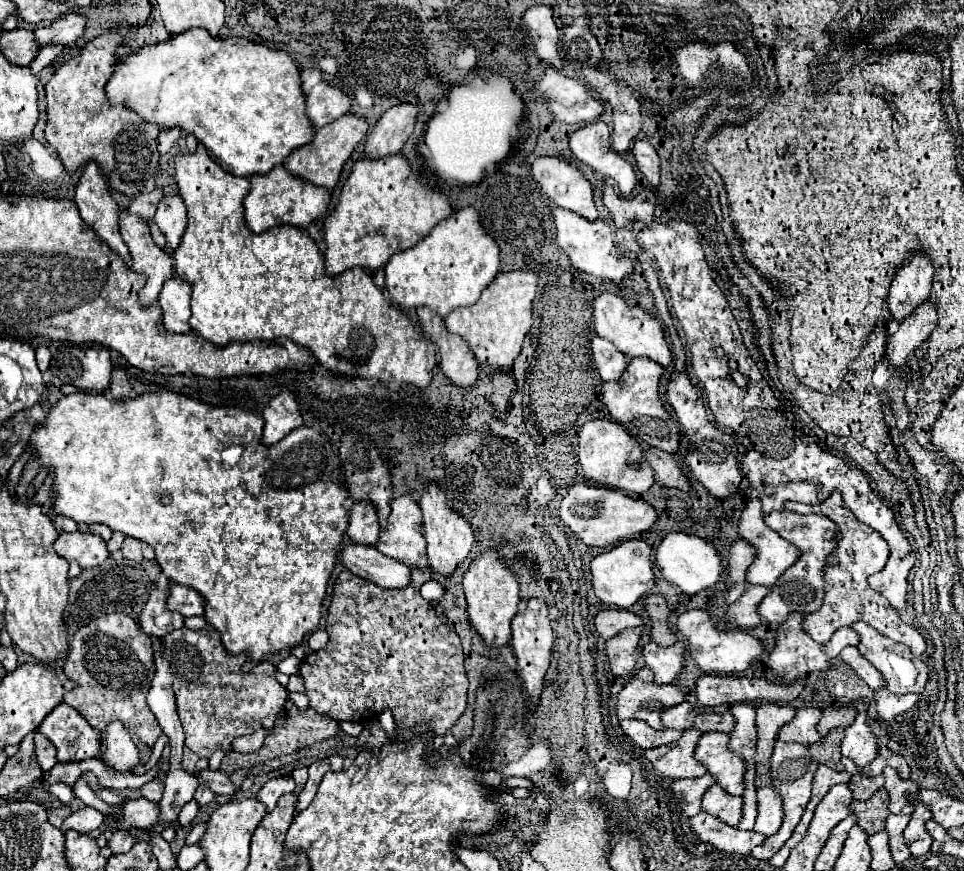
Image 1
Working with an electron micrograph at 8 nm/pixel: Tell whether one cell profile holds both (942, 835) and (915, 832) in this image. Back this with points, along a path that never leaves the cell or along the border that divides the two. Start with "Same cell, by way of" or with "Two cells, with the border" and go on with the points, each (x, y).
Two cells, with the border (931, 819), (929, 822), (926, 822), (925, 825), (928, 834), (930, 834), (930, 836), (933, 838), (933, 842), (931, 845), (931, 853)

